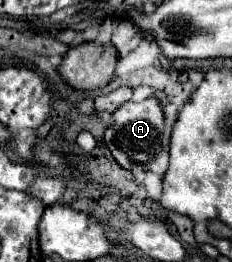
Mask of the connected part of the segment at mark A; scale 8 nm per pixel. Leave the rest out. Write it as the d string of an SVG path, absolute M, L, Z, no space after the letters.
M147 98L143 102L125 102L113 112L113 124L105 130L105 146L111 150L117 164L135 176L143 176L149 164L161 152L163 136L163 110L157 98Z

